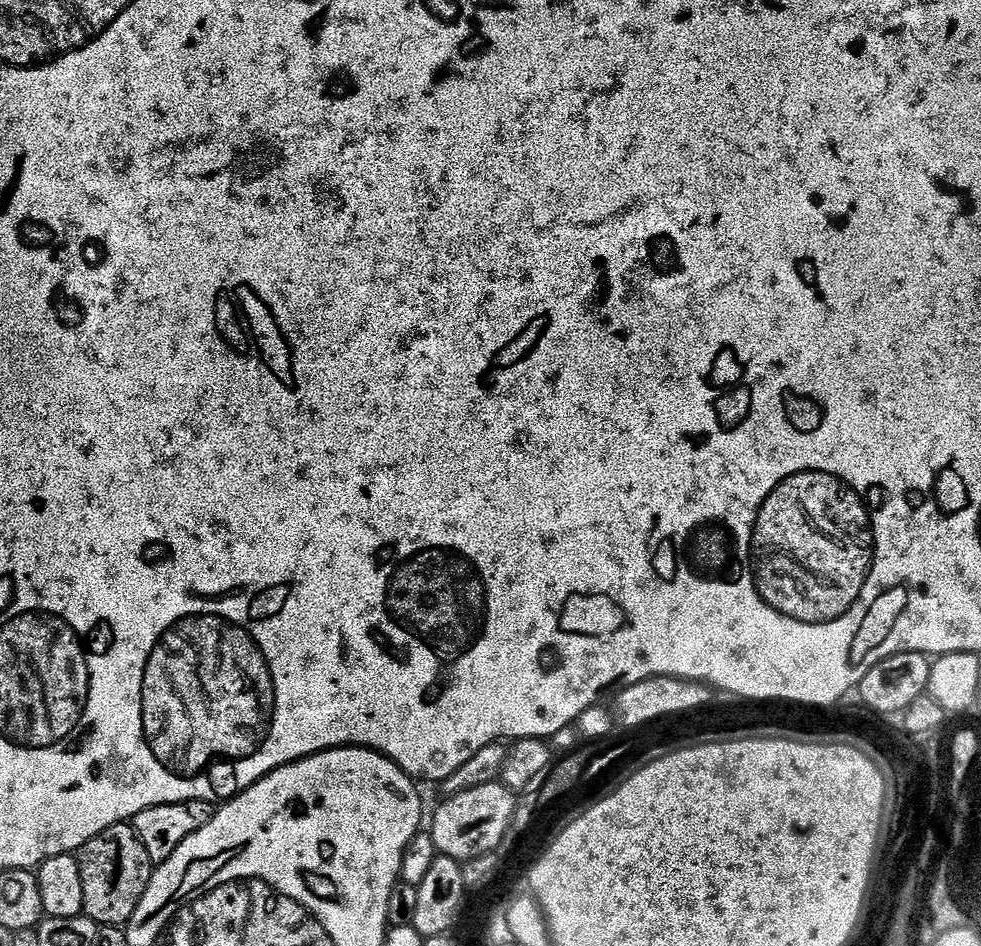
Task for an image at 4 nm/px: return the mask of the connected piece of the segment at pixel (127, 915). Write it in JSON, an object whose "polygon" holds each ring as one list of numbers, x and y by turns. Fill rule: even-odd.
{"polygon":[[131,823,102,830,102,834,84,844,78,859,82,870,83,915,101,926,127,926,134,910,138,910,138,902,142,902,142,894,146,894,146,886,150,886,154,871,150,854,146,854,146,846,142,846]]}

